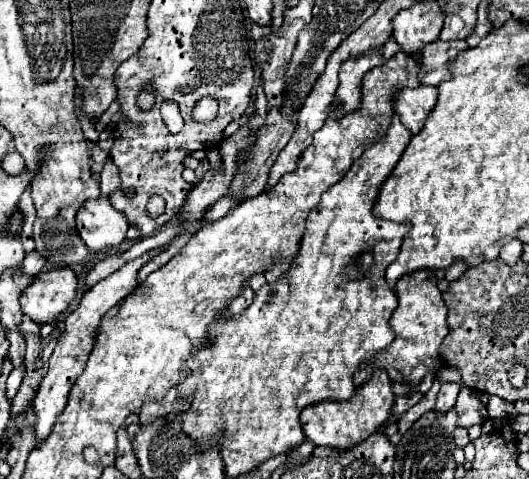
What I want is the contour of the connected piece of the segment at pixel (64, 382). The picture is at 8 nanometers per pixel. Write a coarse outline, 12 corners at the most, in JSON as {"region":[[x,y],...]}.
{"region":[[164,248],[126,262],[66,316],[34,398],[38,442],[66,406],[102,316],[138,288]]}

